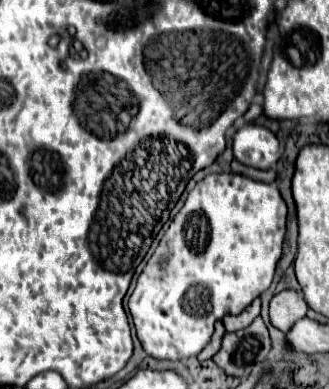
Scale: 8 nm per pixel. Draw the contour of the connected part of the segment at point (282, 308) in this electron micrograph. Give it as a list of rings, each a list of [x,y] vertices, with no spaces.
[[[282,290],[274,294],[270,302],[270,322],[282,332],[288,332],[296,320],[306,316],[306,312],[308,304],[298,290]]]

